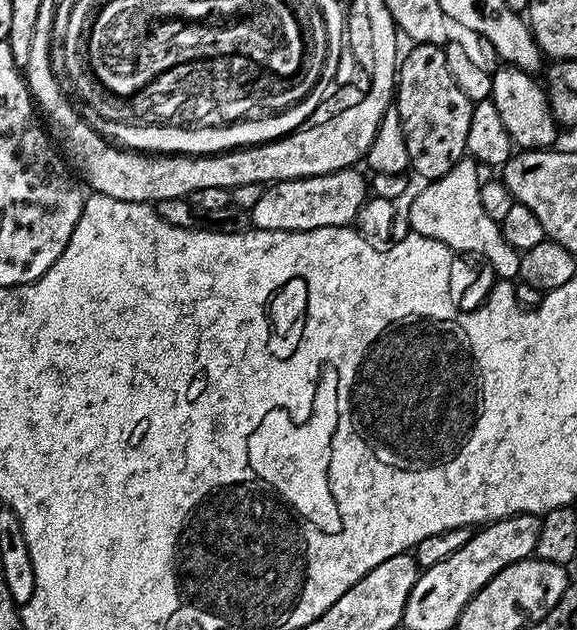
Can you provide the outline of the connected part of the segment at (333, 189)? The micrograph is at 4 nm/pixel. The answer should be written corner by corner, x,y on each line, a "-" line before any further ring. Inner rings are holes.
351,167
315,177
294,177
290,181
276,181
267,184
264,195
260,195
259,201
256,202
256,207
252,207
248,211
253,228
295,233
296,231
312,231
320,227
349,226
368,198
367,178
365,176
362,178
357,173
358,171
357,168

